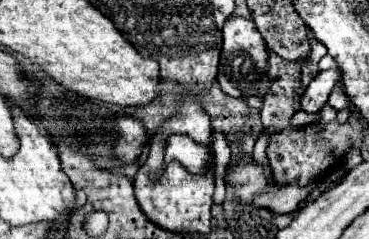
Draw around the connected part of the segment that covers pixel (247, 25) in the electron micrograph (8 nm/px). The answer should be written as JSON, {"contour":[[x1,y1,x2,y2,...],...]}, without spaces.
{"contour":[[230,17,224,25,224,45,222,45,222,57,218,67,218,83,222,91,230,97,252,97,252,95,264,97,266,69,268,69,268,49,262,35,254,29,252,19]]}

